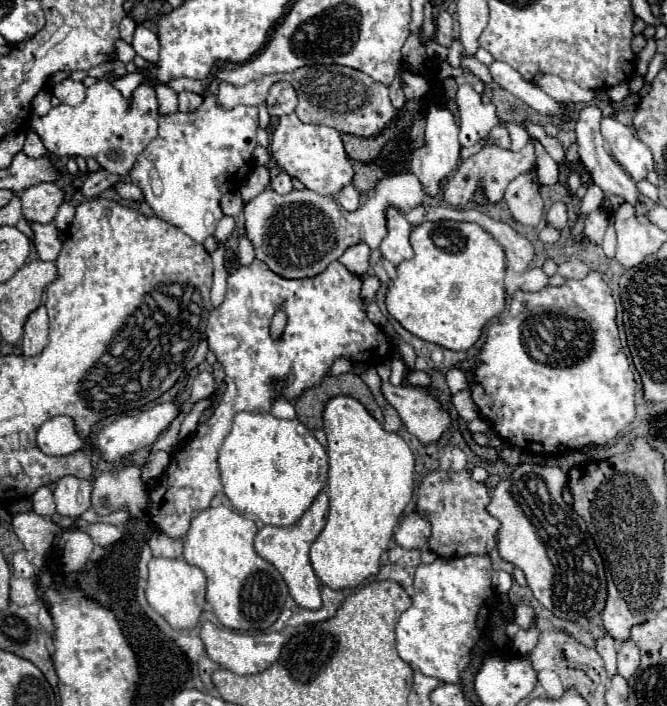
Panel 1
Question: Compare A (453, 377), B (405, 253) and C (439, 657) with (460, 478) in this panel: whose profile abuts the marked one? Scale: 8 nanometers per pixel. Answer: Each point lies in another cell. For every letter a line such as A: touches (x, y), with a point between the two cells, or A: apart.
A: apart
B: apart
C: touches (475, 555)

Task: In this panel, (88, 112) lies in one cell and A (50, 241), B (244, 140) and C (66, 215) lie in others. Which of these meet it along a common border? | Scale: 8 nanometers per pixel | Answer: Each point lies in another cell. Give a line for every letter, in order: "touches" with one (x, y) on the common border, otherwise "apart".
A: apart
B: touches (146, 145)
C: apart

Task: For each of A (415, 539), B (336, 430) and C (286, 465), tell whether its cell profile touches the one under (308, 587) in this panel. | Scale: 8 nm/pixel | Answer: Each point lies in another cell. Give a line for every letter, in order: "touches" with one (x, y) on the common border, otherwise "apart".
A: apart
B: touches (316, 538)
C: touches (301, 515)

